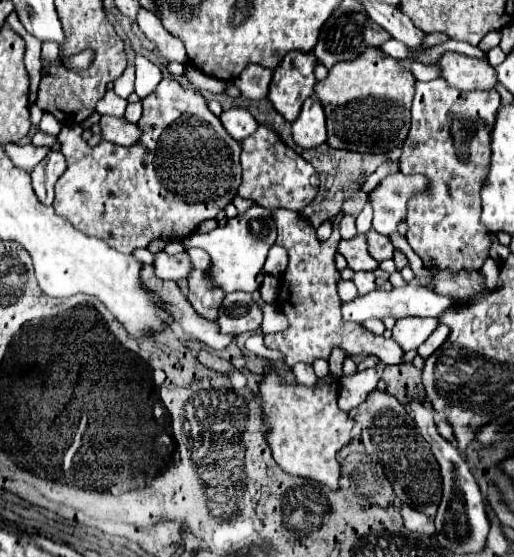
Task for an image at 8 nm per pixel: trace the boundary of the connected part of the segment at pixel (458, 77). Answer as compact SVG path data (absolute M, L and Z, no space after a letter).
M445 52L437 62L443 68L443 78L459 90L493 90L497 86L495 68L487 58L469 58L457 52Z

